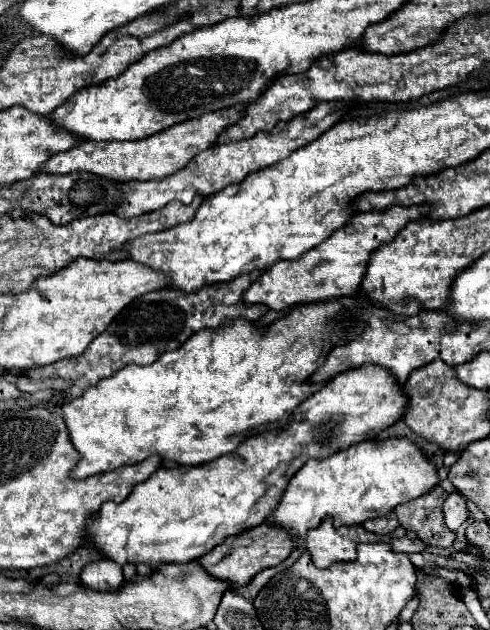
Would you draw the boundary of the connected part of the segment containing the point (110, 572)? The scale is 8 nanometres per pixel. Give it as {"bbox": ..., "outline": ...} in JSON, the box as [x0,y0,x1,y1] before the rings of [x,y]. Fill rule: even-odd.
{"bbox":[80,559,122,591],"outline":[[[100,559],[94,563],[88,563],[82,573],[80,573],[80,581],[92,589],[100,589],[100,591],[116,591],[122,583],[122,567],[116,561],[110,559]]]}

